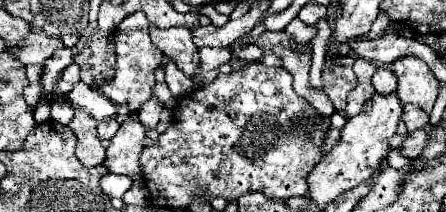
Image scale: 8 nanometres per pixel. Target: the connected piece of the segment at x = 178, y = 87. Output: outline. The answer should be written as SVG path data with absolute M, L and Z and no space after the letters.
M168 59L168 61L164 63L164 71L166 71L166 83L168 83L168 87L170 87L170 91L172 91L172 95L174 95L176 99L180 99L180 97L184 97L184 95L188 95L188 93L192 91L192 79L186 77L186 75L174 65L172 59Z

